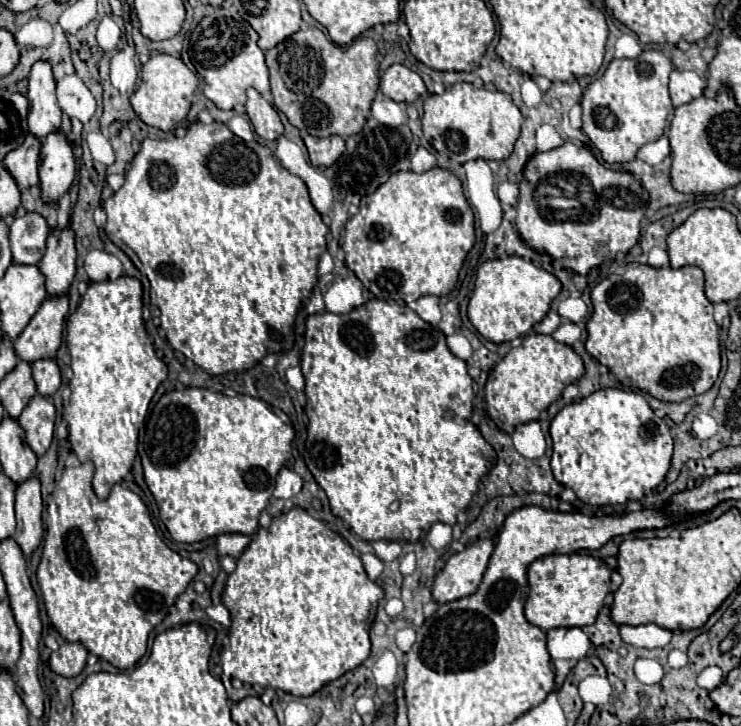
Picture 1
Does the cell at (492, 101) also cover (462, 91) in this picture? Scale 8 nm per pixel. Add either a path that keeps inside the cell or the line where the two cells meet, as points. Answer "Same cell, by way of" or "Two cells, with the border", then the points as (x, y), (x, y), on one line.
Same cell, by way of (472, 108)

